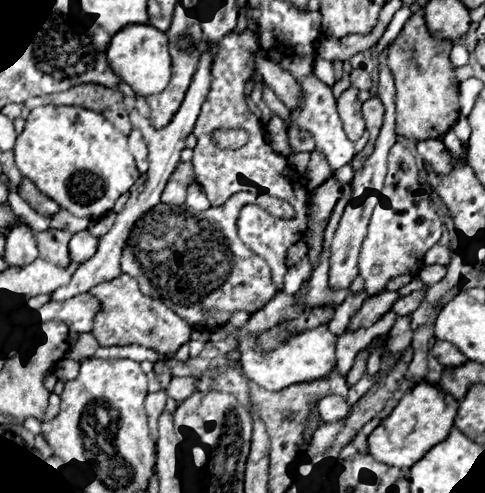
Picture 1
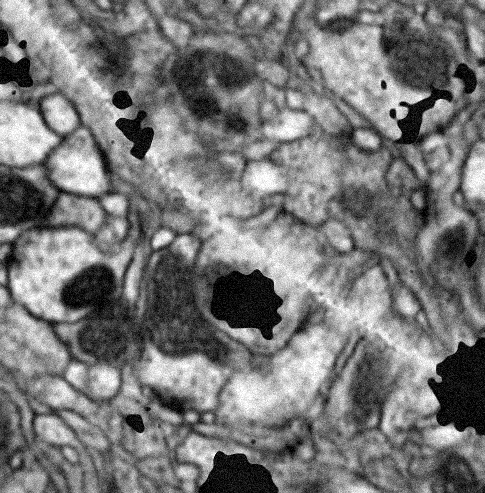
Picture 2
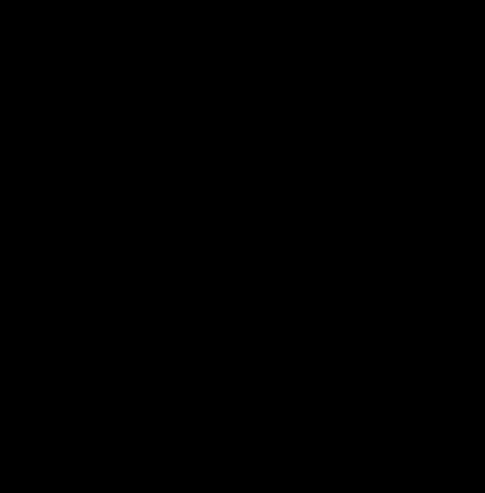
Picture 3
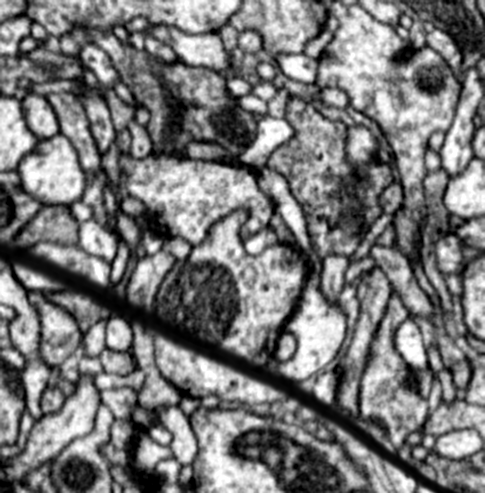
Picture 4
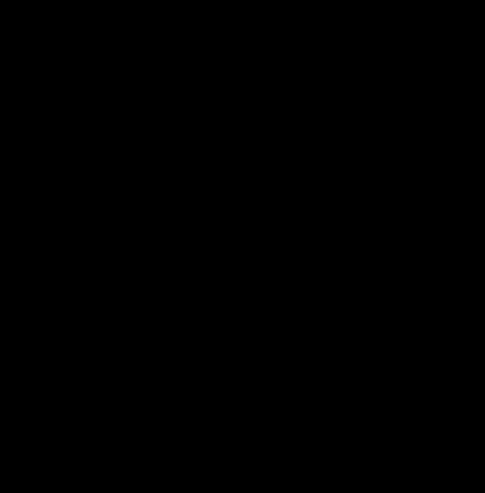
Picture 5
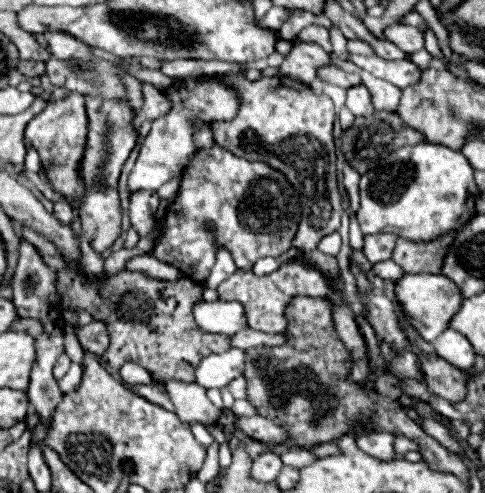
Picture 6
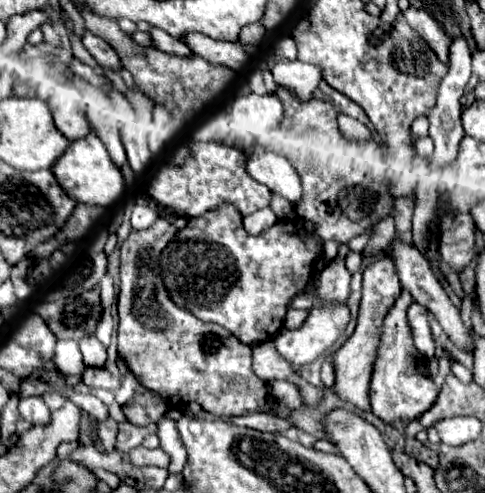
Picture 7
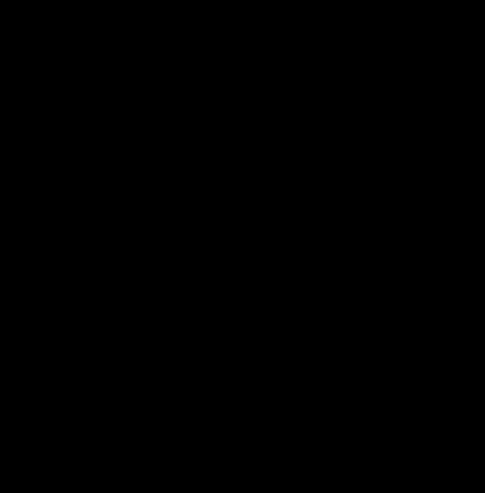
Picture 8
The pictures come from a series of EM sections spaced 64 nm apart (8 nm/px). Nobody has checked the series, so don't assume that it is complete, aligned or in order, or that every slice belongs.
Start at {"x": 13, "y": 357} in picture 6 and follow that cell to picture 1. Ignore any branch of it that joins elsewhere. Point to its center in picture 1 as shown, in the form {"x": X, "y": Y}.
{"x": 468, "y": 322}

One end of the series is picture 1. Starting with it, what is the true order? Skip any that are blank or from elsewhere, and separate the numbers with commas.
1, 4, 7, 6, 2

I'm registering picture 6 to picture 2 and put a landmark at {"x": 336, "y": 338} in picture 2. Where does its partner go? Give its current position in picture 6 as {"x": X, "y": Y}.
{"x": 142, "y": 176}

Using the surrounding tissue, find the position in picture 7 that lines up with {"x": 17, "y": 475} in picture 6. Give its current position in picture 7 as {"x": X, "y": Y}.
{"x": 484, "y": 50}

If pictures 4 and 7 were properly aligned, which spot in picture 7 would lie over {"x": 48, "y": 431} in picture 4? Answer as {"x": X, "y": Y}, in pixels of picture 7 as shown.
{"x": 34, "y": 436}

